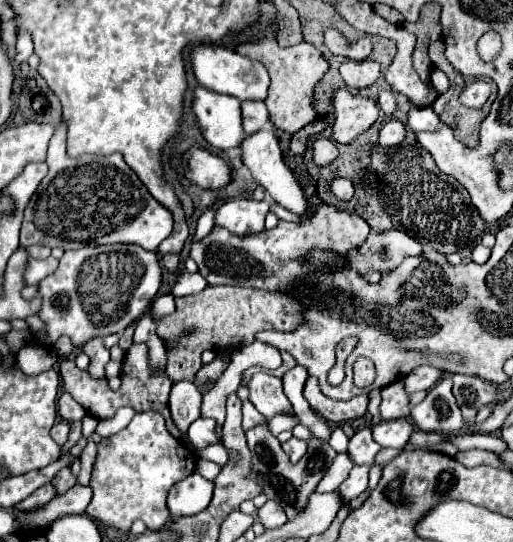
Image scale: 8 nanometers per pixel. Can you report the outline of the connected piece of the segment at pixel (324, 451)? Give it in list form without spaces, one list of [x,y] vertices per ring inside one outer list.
[[[258,425],[250,431],[246,431],[248,437],[248,447],[252,451],[252,469],[254,469],[254,479],[256,483],[262,487],[264,495],[278,501],[278,505],[282,505],[282,509],[286,511],[288,517],[294,517],[296,513],[300,513],[302,507],[306,507],[308,497],[314,491],[314,485],[318,485],[318,481],[324,477],[326,469],[332,465],[332,459],[336,457],[336,451],[322,439],[316,439],[316,449],[314,449],[314,457],[306,457],[306,461],[298,461],[298,465],[290,463],[286,453],[280,447],[280,441],[268,431],[266,425]]]

